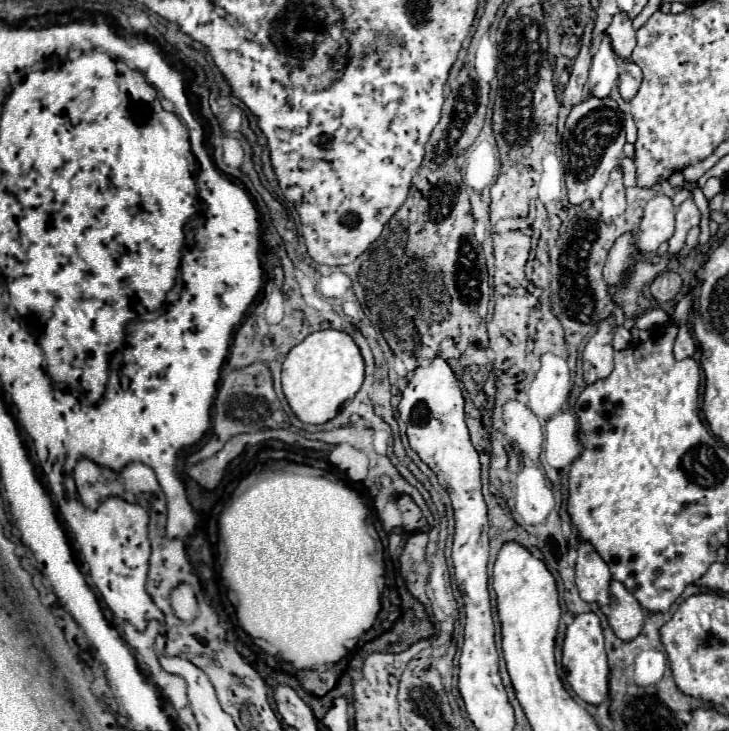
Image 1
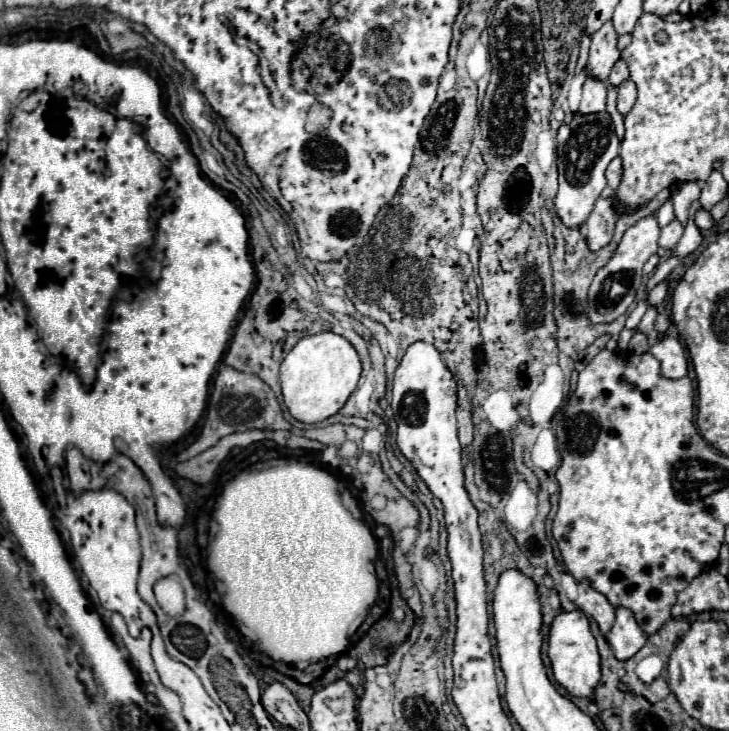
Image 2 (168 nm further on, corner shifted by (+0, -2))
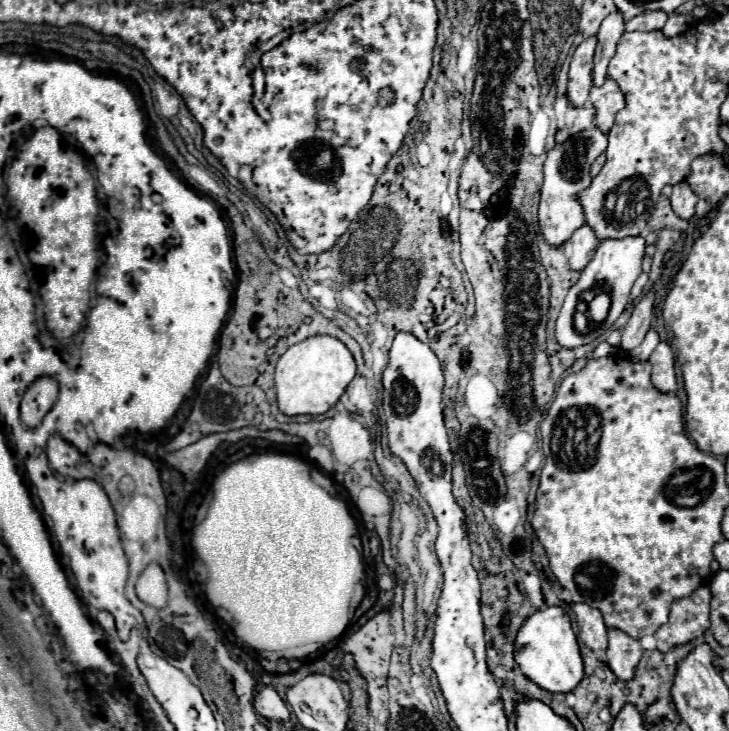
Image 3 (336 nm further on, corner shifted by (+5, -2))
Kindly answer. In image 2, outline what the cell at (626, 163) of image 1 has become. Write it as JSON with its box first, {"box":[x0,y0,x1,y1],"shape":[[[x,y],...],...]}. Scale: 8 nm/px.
{"box":[603,157,623,195],"shape":[[[615,157],[609,163],[609,167],[605,171],[605,177],[607,177],[607,187],[605,187],[603,195],[611,195],[611,193],[615,193],[619,189],[619,183],[621,183],[621,177],[623,177],[623,165],[621,165],[619,157]]]}

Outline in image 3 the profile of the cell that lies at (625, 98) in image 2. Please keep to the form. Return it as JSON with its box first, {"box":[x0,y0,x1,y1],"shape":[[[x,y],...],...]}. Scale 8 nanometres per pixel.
{"box":[588,77,626,133],"shape":[[[608,77],[604,85],[592,87],[588,103],[596,109],[596,127],[602,133],[608,133],[614,123],[614,115],[626,107],[626,97],[620,85]]]}

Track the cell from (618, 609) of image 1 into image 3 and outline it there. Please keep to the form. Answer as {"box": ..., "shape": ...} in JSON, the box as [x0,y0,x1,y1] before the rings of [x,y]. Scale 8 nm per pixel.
{"box":[606,629,642,681],"shape":[[[608,629],[608,637],[610,645],[606,649],[606,663],[618,679],[630,681],[642,657],[640,641],[632,639],[630,635],[624,635],[622,631],[612,631],[612,629]]]}

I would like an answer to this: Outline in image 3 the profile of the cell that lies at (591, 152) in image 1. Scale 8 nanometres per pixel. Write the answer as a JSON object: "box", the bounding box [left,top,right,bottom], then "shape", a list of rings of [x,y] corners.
{"box":[538,127,608,247],"shape":[[[592,127],[588,131],[582,131],[580,135],[574,135],[560,147],[548,151],[544,163],[544,185],[540,189],[538,225],[540,225],[540,233],[544,235],[544,241],[550,247],[560,247],[572,237],[572,233],[578,227],[584,225],[584,213],[580,211],[580,203],[576,203],[576,191],[582,191],[592,181],[588,173],[590,165],[600,153],[604,153],[606,145],[608,145],[606,135],[598,127]]]}

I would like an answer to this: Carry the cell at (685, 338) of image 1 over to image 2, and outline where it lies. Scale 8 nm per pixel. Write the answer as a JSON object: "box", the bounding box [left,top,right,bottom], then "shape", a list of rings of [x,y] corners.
{"box":[651,337,687,379],"shape":[[[665,337],[651,347],[651,353],[661,361],[661,373],[669,379],[679,379],[687,375],[687,355],[679,339]]]}

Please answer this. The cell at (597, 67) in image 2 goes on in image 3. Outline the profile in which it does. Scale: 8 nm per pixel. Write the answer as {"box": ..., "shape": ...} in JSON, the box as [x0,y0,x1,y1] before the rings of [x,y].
{"box":[566,37,596,107],"shape":[[[596,37],[582,41],[570,61],[566,97],[570,107],[582,107],[588,101],[592,89],[592,51],[596,49]]]}

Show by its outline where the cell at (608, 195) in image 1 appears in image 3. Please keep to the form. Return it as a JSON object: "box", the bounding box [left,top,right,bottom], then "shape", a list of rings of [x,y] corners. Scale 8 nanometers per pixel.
{"box":[570,225,600,271],"shape":[[[588,225],[580,227],[580,231],[576,231],[570,237],[570,247],[572,247],[572,255],[570,255],[570,269],[574,271],[582,271],[588,263],[588,259],[592,259],[596,247],[600,245],[600,241],[596,239],[596,235],[592,235],[592,231],[588,231]]]}

